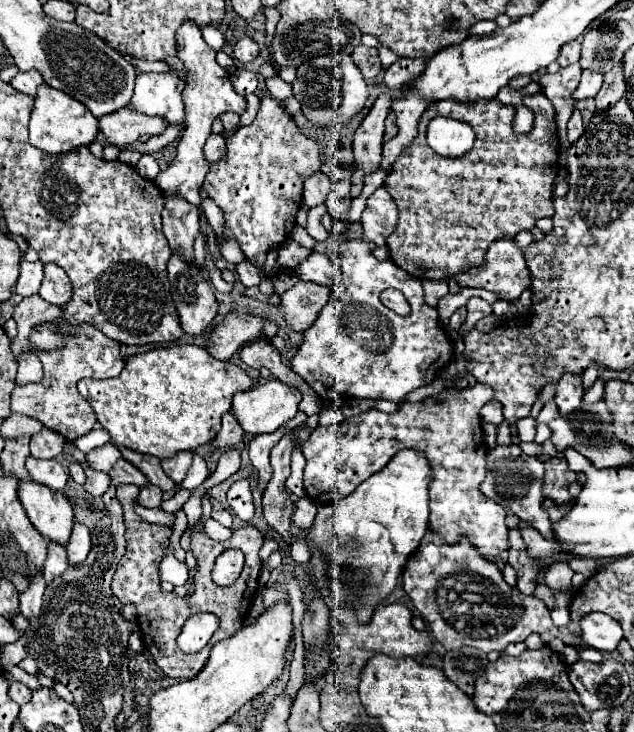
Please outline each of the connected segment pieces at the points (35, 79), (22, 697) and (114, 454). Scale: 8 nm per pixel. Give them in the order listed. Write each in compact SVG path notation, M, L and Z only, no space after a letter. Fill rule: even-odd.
M29 70L29 72L19 72L13 80L11 80L11 86L17 90L17 92L23 92L27 96L35 96L37 92L37 86L43 82L41 74L37 70Z
M13 682L11 688L9 688L9 696L11 696L19 706L23 706L23 704L27 704L27 702L31 700L31 690L29 690L27 686L23 686L21 682Z
M109 442L85 454L85 462L97 472L109 472L109 468L121 458L121 452Z

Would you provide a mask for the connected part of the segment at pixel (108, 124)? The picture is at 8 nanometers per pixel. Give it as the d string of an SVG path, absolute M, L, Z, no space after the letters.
M121 108L113 114L99 118L99 128L109 144L125 146L139 140L139 136L159 136L167 128L165 120L159 116L147 116L129 108Z

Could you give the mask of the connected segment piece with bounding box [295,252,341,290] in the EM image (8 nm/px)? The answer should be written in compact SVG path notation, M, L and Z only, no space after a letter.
M313 252L305 262L301 262L295 274L301 280L323 284L323 286L329 286L331 290L333 290L333 284L337 284L341 278L339 266L333 260L329 260L325 254L319 254L319 252Z

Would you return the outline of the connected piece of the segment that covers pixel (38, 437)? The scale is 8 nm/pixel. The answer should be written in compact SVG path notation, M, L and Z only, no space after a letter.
M43 428L30 439L31 455L39 459L54 459L65 450L65 438L49 428Z

